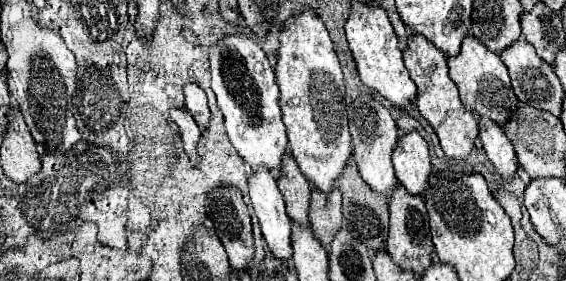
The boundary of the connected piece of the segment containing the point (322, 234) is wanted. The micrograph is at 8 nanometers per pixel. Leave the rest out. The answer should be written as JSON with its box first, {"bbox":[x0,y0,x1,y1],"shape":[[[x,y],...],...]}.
{"bbox":[310,190,342,250],"shape":[[[312,190],[310,198],[310,226],[314,236],[322,242],[324,250],[330,250],[330,242],[334,240],[334,232],[342,228],[342,212],[340,212],[340,190],[332,190],[330,194],[322,194],[320,190]]]}

